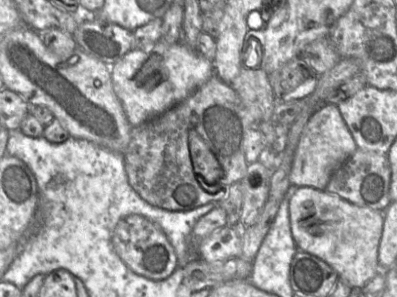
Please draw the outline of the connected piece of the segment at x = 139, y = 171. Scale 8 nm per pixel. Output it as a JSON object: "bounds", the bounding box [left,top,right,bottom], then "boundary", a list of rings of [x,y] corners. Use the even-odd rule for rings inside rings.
{"bounds":[123,75,257,211],"boundary":[[[214,75],[187,98],[163,114],[132,128],[129,144],[123,153],[128,182],[137,194],[150,205],[169,211],[190,211],[207,203],[218,204],[227,195],[231,185],[241,181],[246,174],[248,163],[244,154],[244,139],[247,131],[257,124],[251,107],[242,101],[230,85]],[[192,129],[213,152],[222,168],[222,177],[207,189],[202,188],[193,171],[189,151],[189,132]]]}

